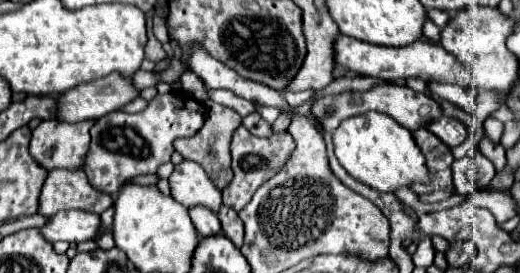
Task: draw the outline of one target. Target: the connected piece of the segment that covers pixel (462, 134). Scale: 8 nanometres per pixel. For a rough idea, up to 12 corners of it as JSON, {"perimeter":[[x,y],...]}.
{"perimeter":[[440,117],[426,129],[456,147],[468,139],[468,127],[452,117]]}

